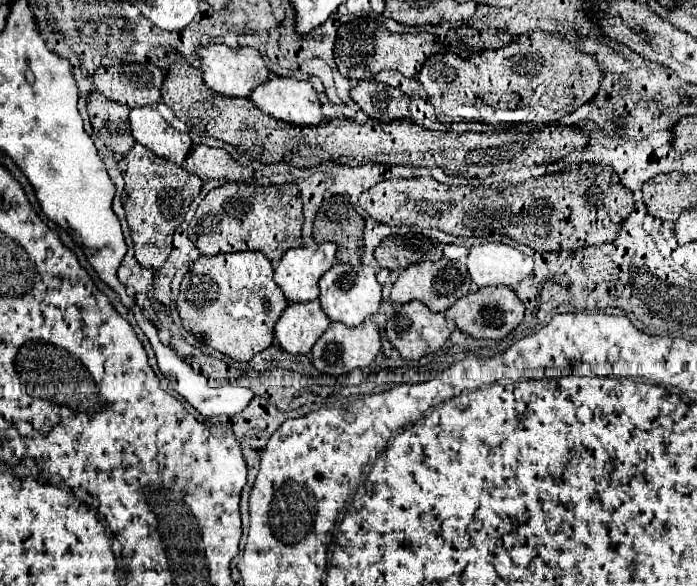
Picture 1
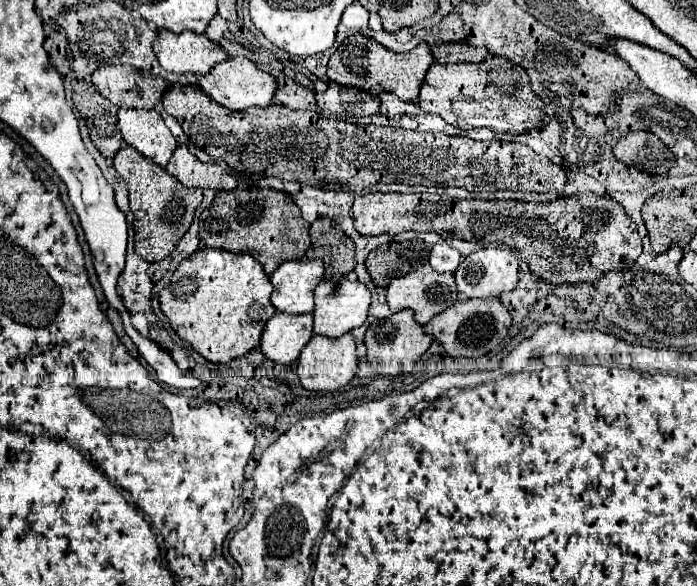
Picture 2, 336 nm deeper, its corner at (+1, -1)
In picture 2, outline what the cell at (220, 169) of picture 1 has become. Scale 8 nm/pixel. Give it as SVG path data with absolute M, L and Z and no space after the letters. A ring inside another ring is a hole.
M181 144L173 152L165 170L187 188L199 186L199 188L213 188L213 190L233 190L237 186L237 180L231 174L227 174L217 164L205 164L197 160L185 144Z

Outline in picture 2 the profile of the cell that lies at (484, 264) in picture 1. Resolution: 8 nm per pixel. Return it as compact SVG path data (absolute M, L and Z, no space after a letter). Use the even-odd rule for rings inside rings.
M495 246L477 250L461 260L455 272L455 282L457 282L457 290L463 292L467 298L497 298L503 292L515 290L519 282L519 260L513 256L511 250L503 250Z

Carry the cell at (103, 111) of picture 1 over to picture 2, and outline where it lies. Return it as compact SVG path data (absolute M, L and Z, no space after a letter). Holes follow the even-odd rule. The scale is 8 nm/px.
M73 80L73 104L85 120L95 148L105 158L115 158L123 148L117 128L117 106L107 102L89 80Z

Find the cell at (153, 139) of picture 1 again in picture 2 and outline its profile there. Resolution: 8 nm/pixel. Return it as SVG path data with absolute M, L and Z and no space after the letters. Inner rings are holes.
M119 110L119 130L123 140L139 154L159 166L167 166L177 148L177 140L165 126L157 110Z

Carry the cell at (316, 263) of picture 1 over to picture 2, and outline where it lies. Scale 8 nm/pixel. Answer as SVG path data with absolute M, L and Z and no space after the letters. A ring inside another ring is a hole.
M289 260L283 262L273 274L271 302L285 314L309 314L313 312L313 290L323 280L321 260Z

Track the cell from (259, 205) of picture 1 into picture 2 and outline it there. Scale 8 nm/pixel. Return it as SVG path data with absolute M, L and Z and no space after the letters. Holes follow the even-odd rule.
M273 188L221 190L213 204L199 216L199 236L209 248L221 248L237 254L251 254L261 262L267 274L275 272L287 260L299 260L311 246L309 224L303 220L295 200Z

